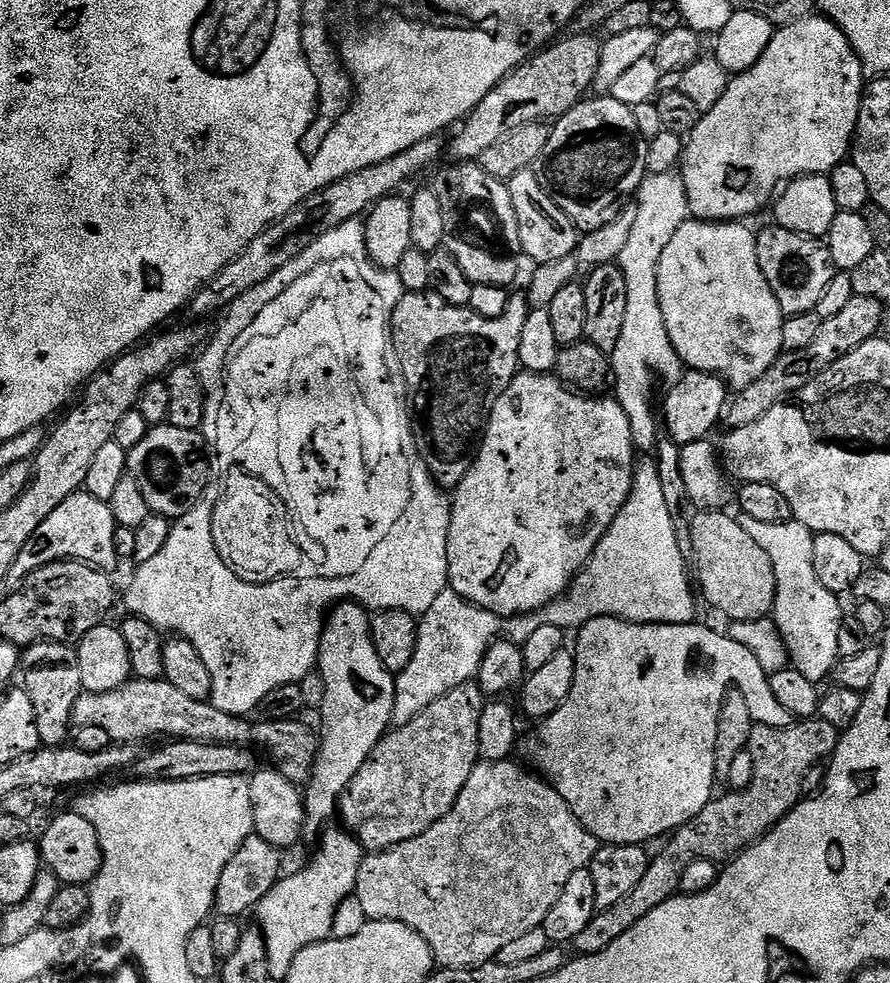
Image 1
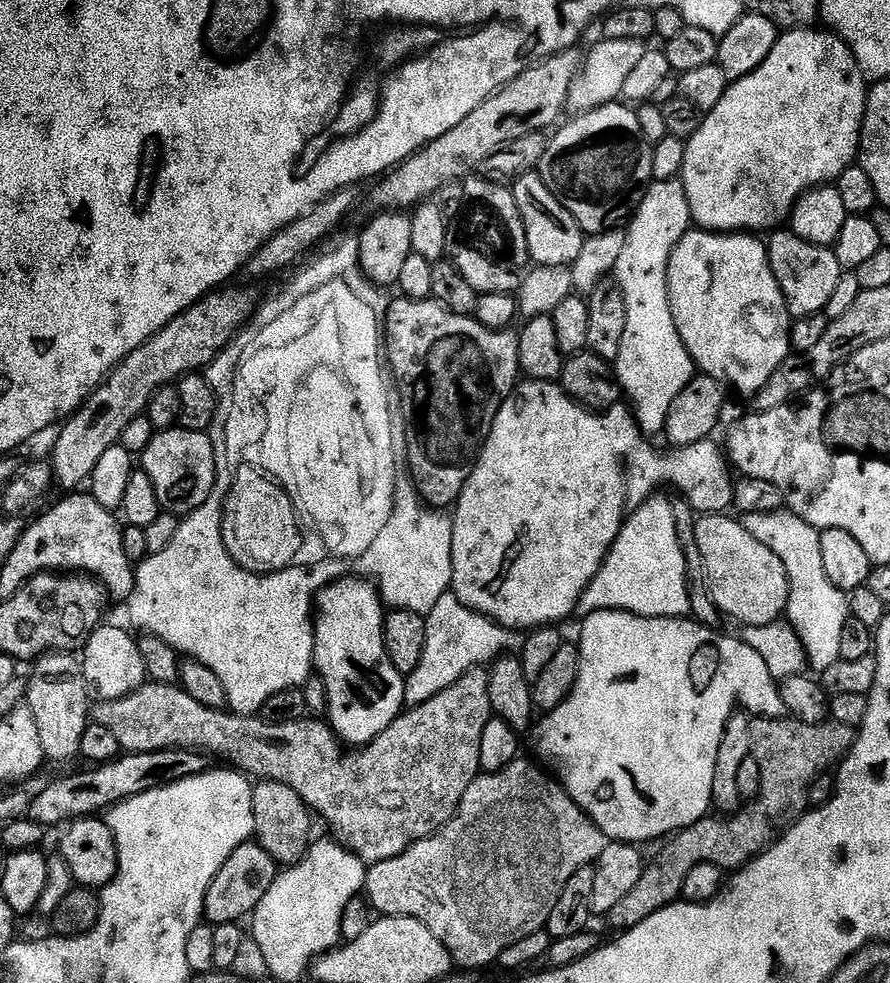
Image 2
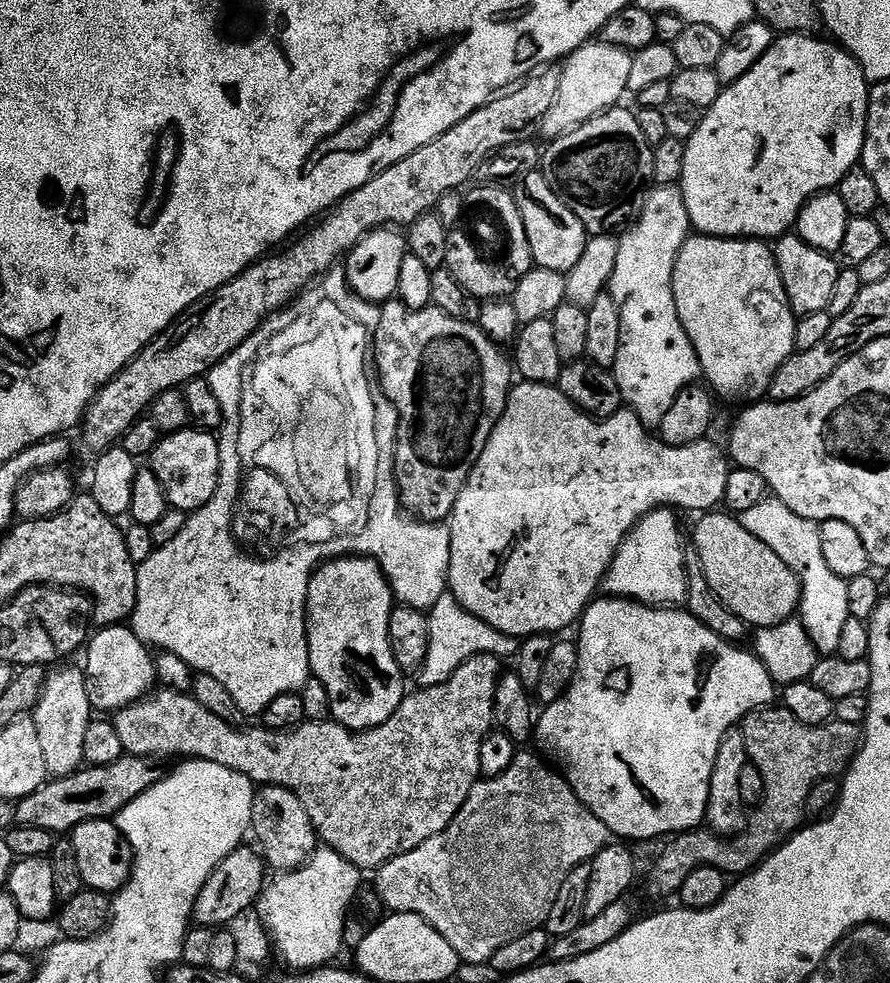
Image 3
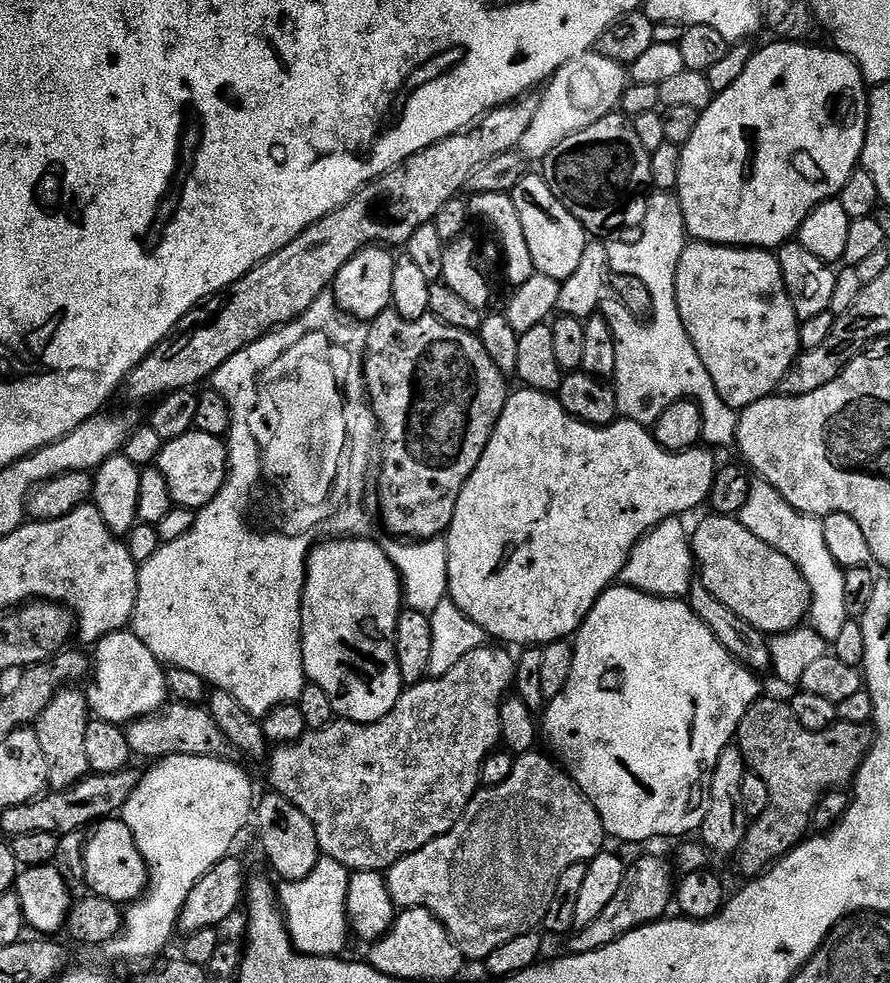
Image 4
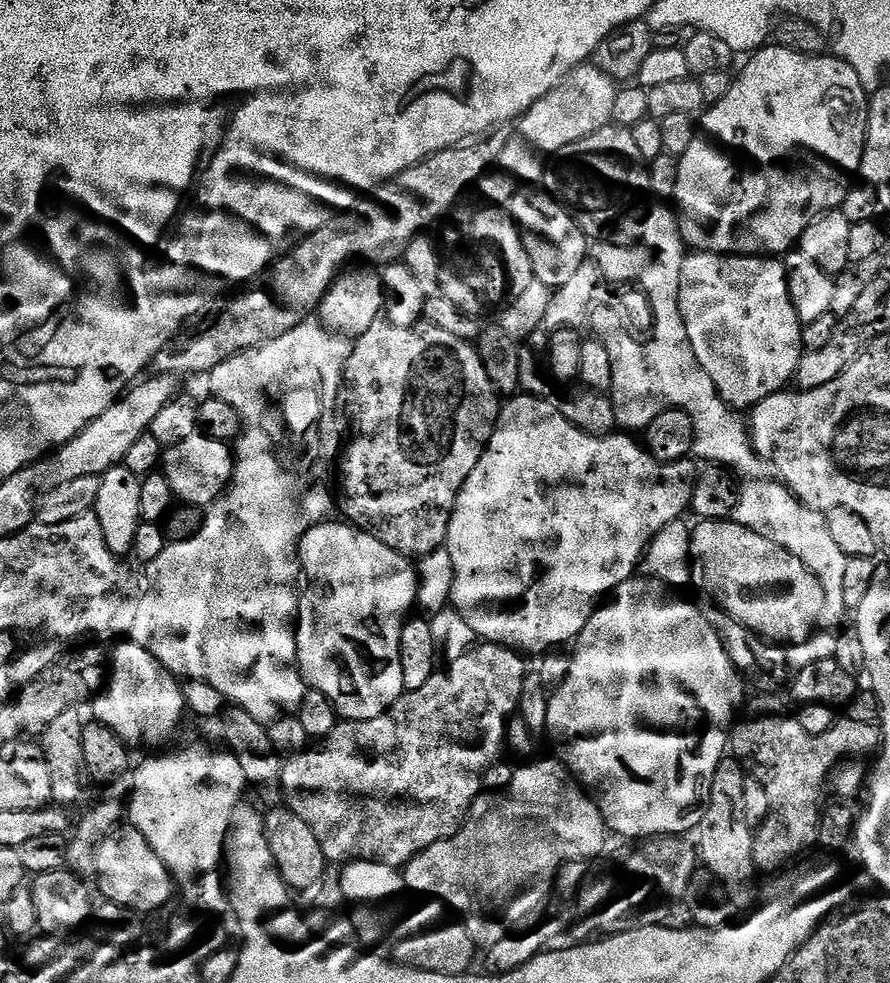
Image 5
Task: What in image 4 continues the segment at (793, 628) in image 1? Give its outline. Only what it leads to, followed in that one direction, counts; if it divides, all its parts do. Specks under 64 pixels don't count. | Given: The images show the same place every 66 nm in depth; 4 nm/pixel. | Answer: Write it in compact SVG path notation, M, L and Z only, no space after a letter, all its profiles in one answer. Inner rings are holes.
M757 479L753 483L746 506L742 506L738 517L742 526L754 534L754 538L762 538L766 546L786 554L794 566L798 566L800 573L812 591L812 607L810 609L810 627L827 642L835 642L842 626L846 626L846 582L845 569L834 558L830 546L826 542L823 519L815 516L804 516L774 486L765 480ZM812 620L812 621L811 621Z

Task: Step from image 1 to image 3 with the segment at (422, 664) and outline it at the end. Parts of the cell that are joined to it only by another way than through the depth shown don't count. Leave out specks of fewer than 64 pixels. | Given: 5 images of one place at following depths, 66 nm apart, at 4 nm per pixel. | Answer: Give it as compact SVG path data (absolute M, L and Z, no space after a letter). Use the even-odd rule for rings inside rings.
M656 508L639 520L620 544L614 562L604 575L603 591L609 597L635 600L649 606L680 606L688 599L688 569L684 567L686 540L680 537L677 513ZM446 594L438 598L438 602L427 613L428 625L430 626L430 646L426 650L426 662L420 667L418 682L420 688L438 686L458 670L470 658L475 656L495 656L497 658L515 657L518 652L518 644L515 639L482 622L474 614L464 611L464 607L459 604L456 597Z

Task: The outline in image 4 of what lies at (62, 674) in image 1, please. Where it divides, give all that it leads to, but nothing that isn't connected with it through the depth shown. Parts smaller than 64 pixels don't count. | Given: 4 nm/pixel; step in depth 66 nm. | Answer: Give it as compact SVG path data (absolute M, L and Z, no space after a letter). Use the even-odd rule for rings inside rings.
M69 686L61 688L50 702L50 706L40 716L34 725L38 734L38 742L42 745L42 755L46 757L48 767L48 788L52 792L65 792L67 788L73 788L76 783L89 775L88 763L86 762L86 726L90 719L87 695L79 687Z

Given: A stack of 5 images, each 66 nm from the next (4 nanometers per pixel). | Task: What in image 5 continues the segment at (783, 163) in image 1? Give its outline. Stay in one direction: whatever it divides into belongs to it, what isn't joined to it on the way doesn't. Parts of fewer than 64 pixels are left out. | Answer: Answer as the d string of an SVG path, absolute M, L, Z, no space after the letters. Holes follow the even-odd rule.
M765 46L751 53L747 60L748 65L741 70L740 77L733 84L729 71L715 71L698 78L702 86L705 105L711 107L702 116L702 138L690 142L690 150L686 150L686 154L679 157L674 204L676 202L675 207L678 209L680 235L683 236L684 243L689 249L697 252L718 252L730 256L776 258L781 254L793 251L799 245L806 226L810 226L810 222L814 222L824 213L839 209L841 202L846 198L850 187L848 172L859 173L860 163L864 157L864 143L868 133L868 101L870 96L869 93L864 91L856 71L845 60L841 60L835 54L811 56L810 54L795 52L789 48Z

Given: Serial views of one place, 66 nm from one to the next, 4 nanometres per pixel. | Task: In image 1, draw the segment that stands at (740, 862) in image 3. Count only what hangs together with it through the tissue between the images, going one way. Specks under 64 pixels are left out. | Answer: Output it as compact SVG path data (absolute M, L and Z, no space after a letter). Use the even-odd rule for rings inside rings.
M819 718L796 720L790 726L779 728L767 722L755 725L750 734L746 751L754 754L754 782L746 790L725 791L725 796L717 795L690 822L677 828L663 841L664 849L653 855L648 862L642 882L614 906L597 911L595 918L578 934L574 948L580 956L593 956L605 952L626 930L630 930L650 910L662 906L680 892L682 874L690 862L714 860L728 862L740 855L745 848L762 840L778 821L784 819L802 799L800 787L805 787L807 772L816 765L823 765L836 750L841 733L830 722Z

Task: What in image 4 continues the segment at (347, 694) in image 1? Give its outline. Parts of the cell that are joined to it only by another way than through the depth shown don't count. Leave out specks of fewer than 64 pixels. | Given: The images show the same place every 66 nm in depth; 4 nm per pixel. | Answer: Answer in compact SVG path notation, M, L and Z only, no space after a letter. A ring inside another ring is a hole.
M372 538L325 539L313 552L309 551L304 578L304 597L300 603L300 645L304 659L304 675L311 683L322 686L322 690L326 690L326 694L330 694L330 702L334 706L337 717L353 720L356 724L373 724L381 720L386 714L390 714L390 710L394 710L402 691L394 641L396 639L396 627L402 611L404 590L394 562L390 562L387 551L383 547L379 548L374 541L375 539Z

